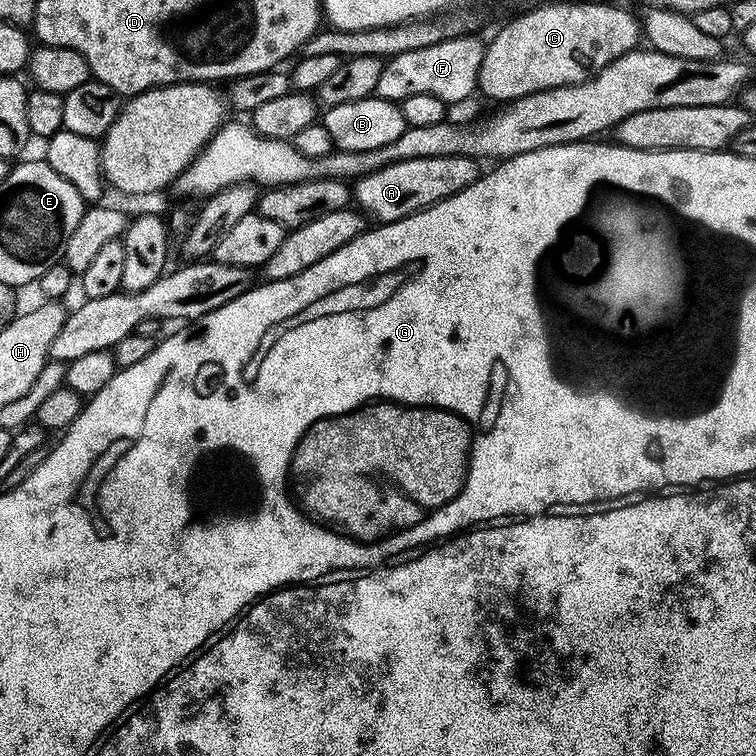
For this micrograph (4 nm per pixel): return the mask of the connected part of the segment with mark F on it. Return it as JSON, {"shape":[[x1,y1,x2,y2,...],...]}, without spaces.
{"shape":[[465,34,438,42,437,45,425,46,418,50,407,50,391,57,385,63,382,74,378,74,378,86,375,95,384,100,397,102,410,98,415,93,430,94,445,105,451,106,477,91,476,75,482,66,485,41,475,34]]}

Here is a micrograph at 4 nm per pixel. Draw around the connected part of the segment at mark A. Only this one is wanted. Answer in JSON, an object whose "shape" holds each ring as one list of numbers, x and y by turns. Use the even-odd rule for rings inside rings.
{"shape":[[475,156,406,158,402,162,387,164,355,181,354,204,371,219,373,216,373,221,389,224,415,212,421,212,423,208,434,206,458,194,458,190,466,190,466,186,474,186,474,182,482,175,480,164,481,161]]}

